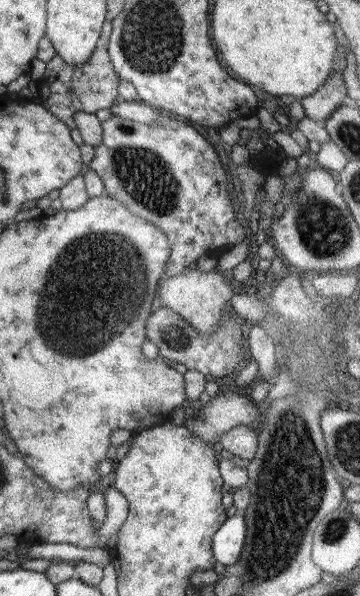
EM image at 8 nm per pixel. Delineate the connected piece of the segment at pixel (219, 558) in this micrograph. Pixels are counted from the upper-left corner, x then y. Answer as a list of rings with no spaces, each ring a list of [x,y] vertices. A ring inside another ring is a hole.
[[[235,513],[226,518],[211,540],[211,550],[215,563],[234,565],[240,557],[245,541],[245,521],[241,514]]]

